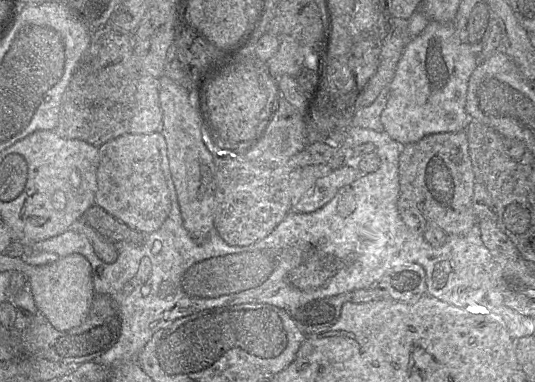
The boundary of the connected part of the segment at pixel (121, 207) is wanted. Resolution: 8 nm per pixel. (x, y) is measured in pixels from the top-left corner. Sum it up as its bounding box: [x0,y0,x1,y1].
[95,132,172,234]

